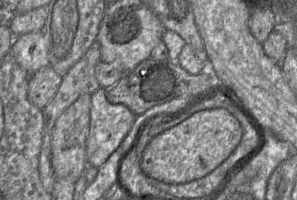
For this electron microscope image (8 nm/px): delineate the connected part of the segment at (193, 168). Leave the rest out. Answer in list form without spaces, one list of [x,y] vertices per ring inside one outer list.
[[[215,107],[194,113],[181,123],[156,135],[140,160],[142,172],[164,183],[186,183],[202,178],[217,168],[237,148],[243,136],[238,119],[227,109]]]

